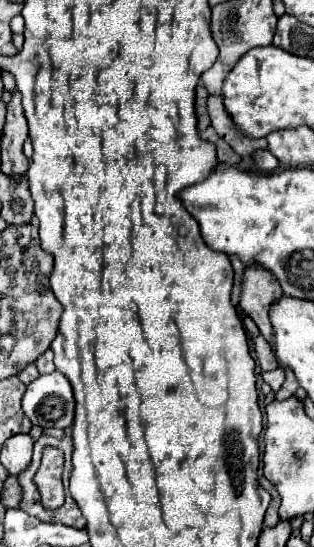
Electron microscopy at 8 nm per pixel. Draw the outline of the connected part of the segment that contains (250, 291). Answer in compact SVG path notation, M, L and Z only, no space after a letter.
M250 264L242 272L240 288L242 288L240 308L256 322L262 336L270 342L272 326L268 320L268 306L282 294L282 288L276 276L272 276L272 272L268 272L266 268L260 268L258 264Z

